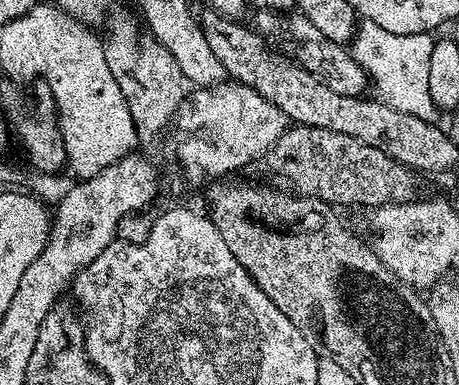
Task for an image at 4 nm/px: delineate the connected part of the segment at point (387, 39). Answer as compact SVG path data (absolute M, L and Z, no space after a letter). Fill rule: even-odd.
M363 20L355 29L355 38L349 51L356 62L367 72L374 95L384 104L401 110L401 114L413 114L413 118L434 121L437 109L429 98L429 54L433 54L436 37L430 32L421 34L389 34L377 22Z

